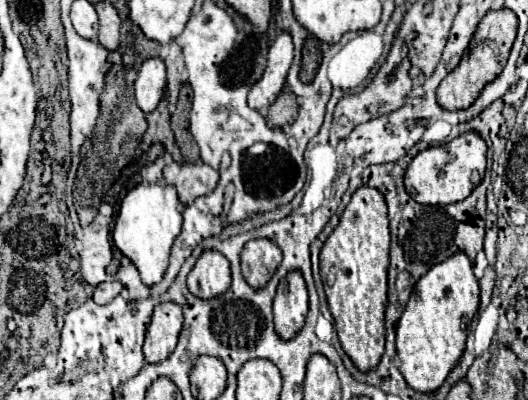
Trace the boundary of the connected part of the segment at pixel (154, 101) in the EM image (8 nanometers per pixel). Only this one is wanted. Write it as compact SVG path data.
M150 58L140 66L138 78L134 82L134 94L140 110L144 114L152 112L164 96L166 88L166 66L160 58Z

